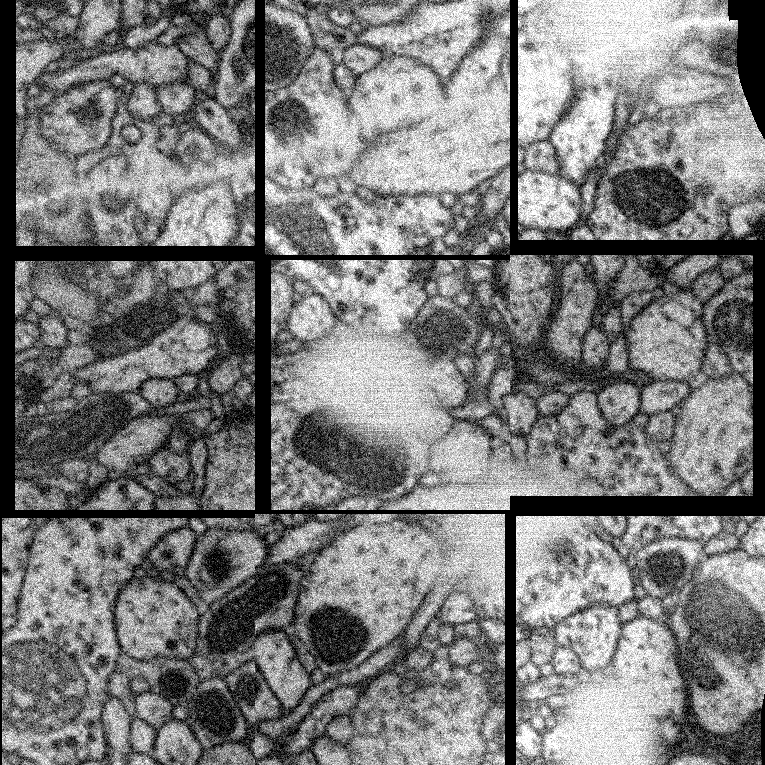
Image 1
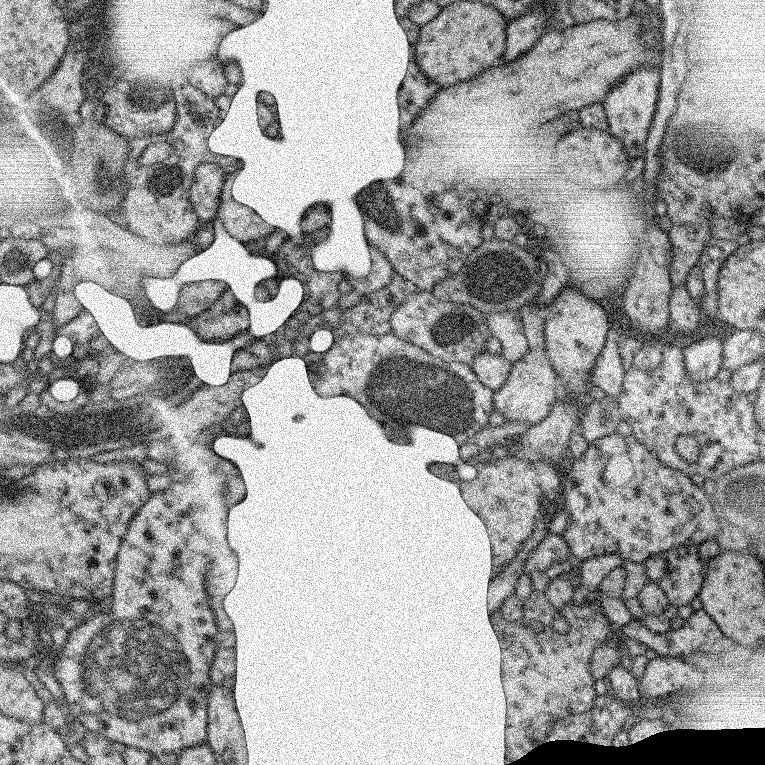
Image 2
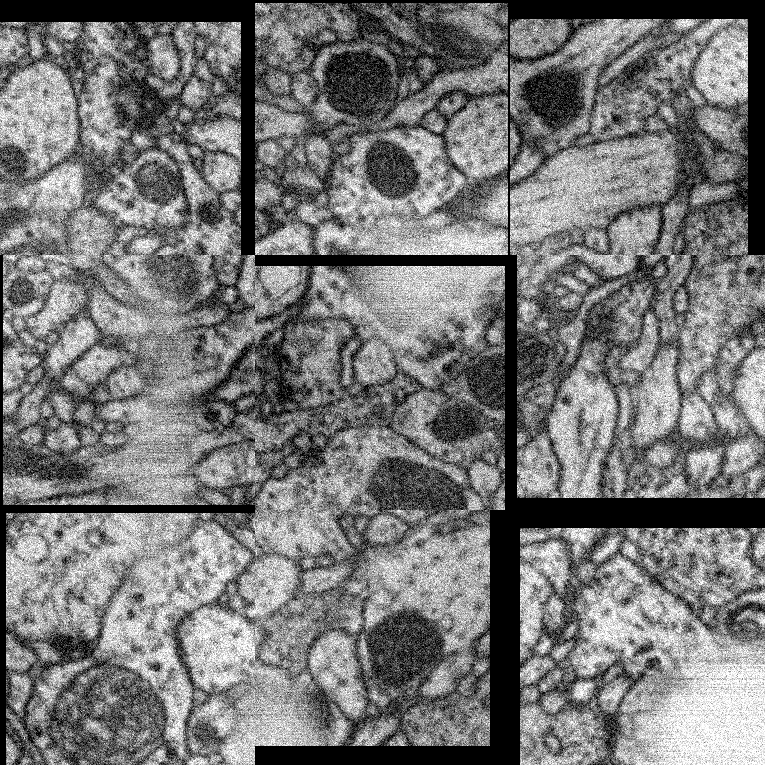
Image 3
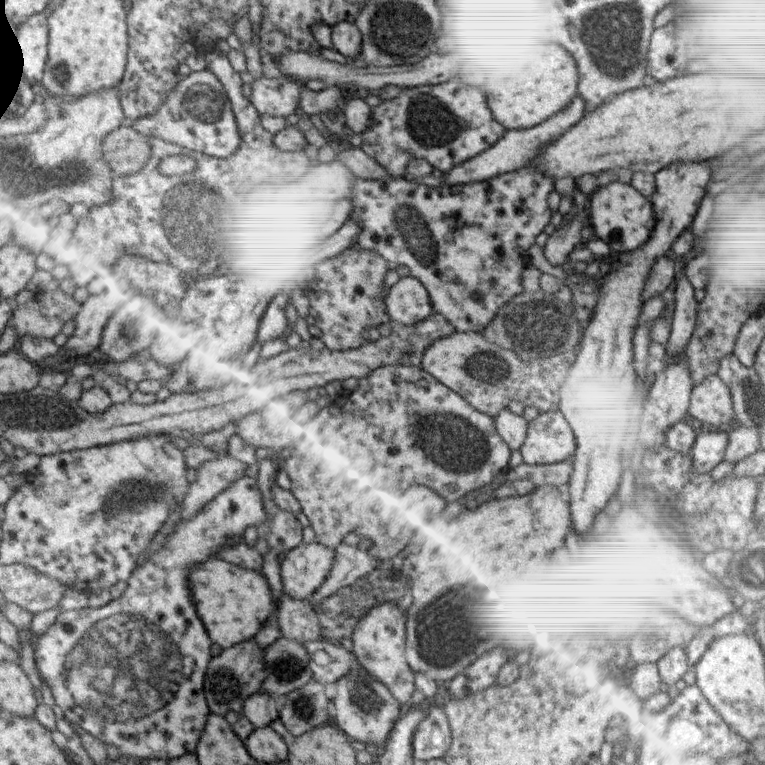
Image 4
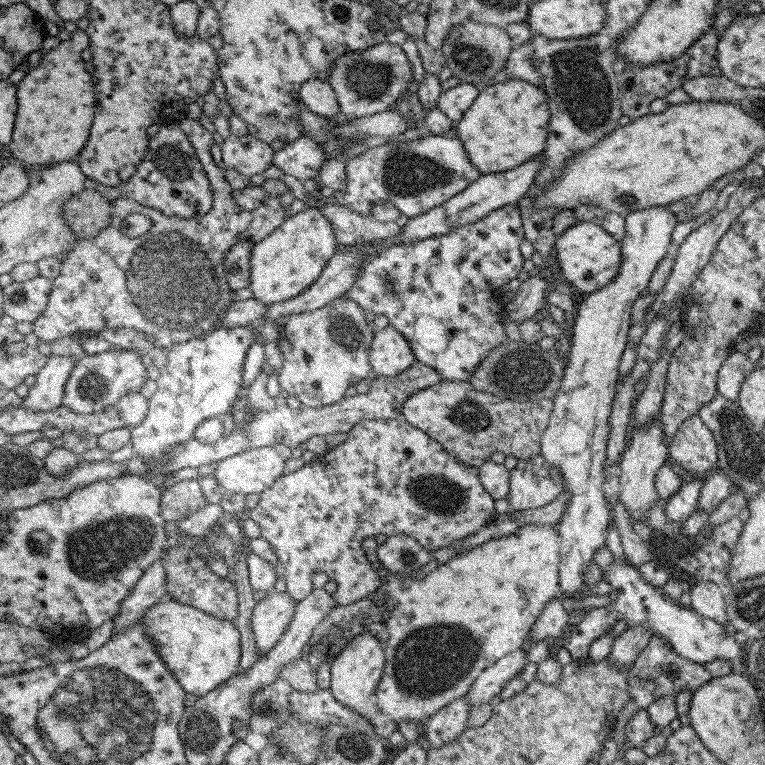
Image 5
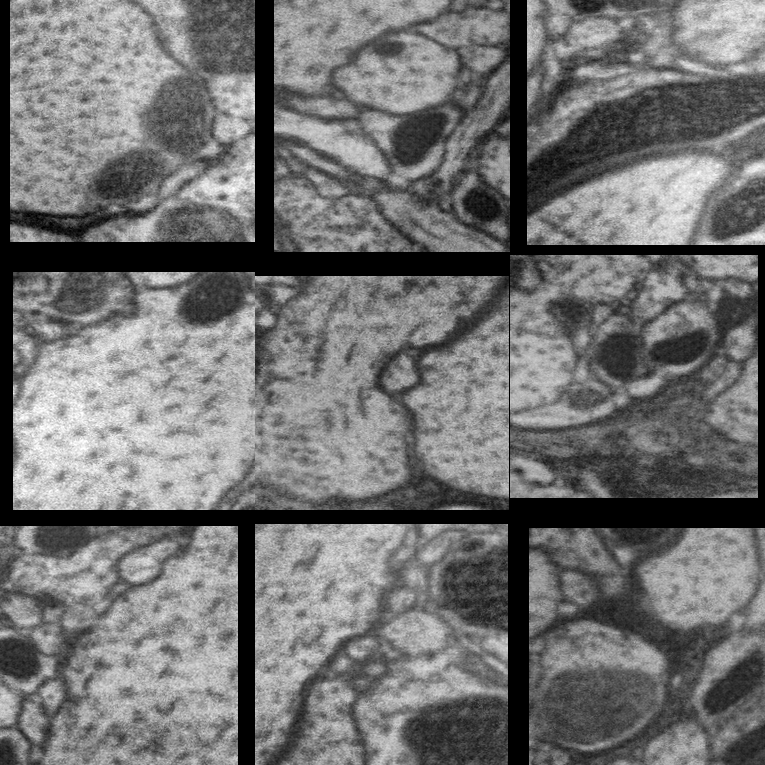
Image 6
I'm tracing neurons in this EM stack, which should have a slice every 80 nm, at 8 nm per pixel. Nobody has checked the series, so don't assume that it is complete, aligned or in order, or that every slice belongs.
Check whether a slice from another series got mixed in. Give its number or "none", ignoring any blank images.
6

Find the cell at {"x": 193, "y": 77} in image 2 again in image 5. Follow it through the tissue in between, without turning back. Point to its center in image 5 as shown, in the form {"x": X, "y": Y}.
{"x": 252, "y": 157}

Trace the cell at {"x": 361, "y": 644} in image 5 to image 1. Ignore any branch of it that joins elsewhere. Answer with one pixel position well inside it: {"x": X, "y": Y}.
{"x": 277, "y": 654}

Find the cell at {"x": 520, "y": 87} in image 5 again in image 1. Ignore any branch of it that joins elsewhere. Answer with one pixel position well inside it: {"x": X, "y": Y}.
{"x": 399, "y": 94}

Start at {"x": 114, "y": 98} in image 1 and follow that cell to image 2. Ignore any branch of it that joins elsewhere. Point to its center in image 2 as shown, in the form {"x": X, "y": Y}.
{"x": 143, "y": 103}

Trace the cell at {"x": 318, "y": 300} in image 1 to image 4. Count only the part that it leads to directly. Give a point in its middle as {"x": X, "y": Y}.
{"x": 409, "y": 303}

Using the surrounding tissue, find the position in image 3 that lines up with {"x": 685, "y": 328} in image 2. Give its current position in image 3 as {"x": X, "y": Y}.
{"x": 693, "y": 423}

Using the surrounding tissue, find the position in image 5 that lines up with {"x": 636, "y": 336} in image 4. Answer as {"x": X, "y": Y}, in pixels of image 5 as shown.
{"x": 613, "y": 377}

